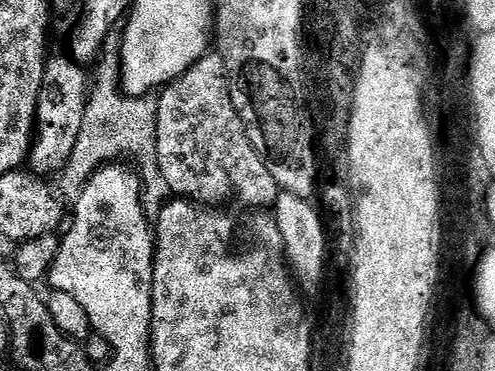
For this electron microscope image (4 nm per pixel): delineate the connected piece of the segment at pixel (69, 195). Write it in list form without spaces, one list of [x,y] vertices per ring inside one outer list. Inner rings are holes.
[[[113,28],[98,58],[98,74],[89,91],[86,111],[82,116],[82,127],[74,144],[70,159],[64,164],[57,182],[54,183],[56,197],[61,203],[74,202],[80,196],[84,184],[103,162],[119,159],[120,152],[134,160],[137,175],[141,180],[141,200],[144,211],[155,216],[171,197],[169,184],[162,176],[157,158],[157,106],[147,97],[129,96],[121,90],[122,69],[120,56],[123,48],[123,31]]]

